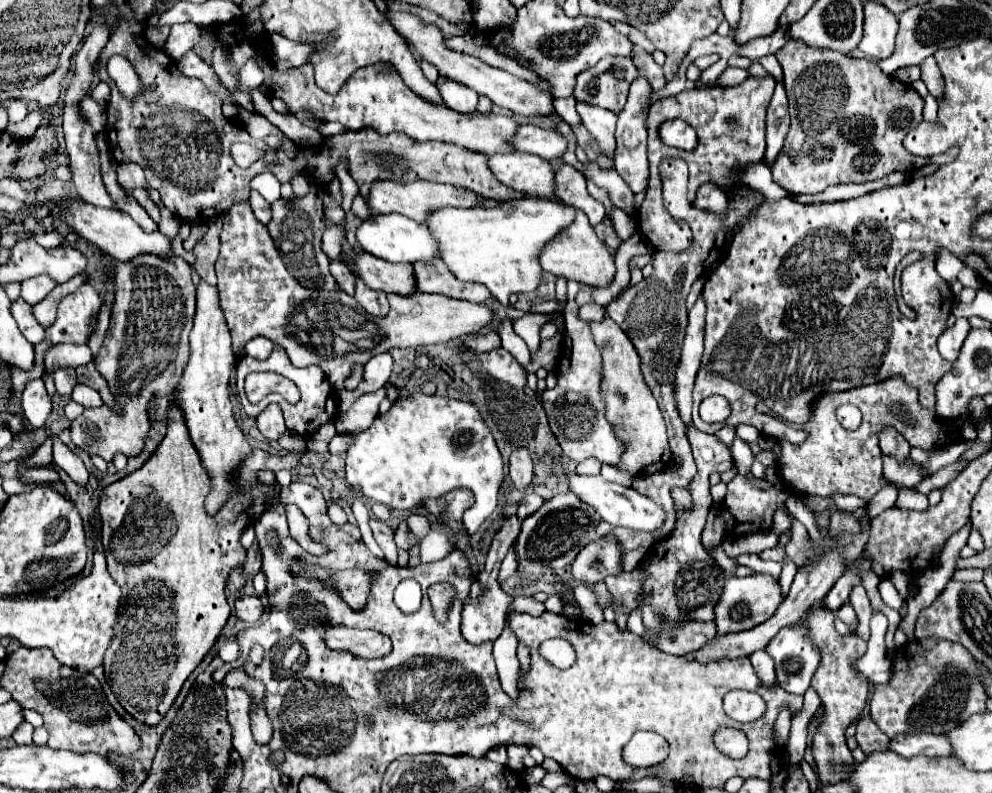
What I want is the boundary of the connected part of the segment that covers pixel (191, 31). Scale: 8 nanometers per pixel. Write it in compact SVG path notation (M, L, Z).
M184 22L184 24L174 24L170 28L170 36L166 40L164 50L178 60L180 56L184 56L188 50L192 50L196 46L196 42L200 40L200 28L192 22Z

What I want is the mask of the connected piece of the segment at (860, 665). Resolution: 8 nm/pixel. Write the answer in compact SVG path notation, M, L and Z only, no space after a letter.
M874 610L870 618L870 640L866 652L854 662L854 670L872 682L874 686L888 684L892 678L892 662L886 658L886 644L884 644L884 634L888 628L888 618L880 612Z

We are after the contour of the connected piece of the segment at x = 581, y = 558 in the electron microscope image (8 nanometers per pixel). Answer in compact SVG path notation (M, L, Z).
M614 534L592 540L572 562L572 578L586 586L594 586L606 576L622 572L622 546Z

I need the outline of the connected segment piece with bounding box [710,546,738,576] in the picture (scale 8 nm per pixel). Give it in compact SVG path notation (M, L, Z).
M716 546L712 552L710 552L712 556L714 556L714 560L716 560L716 564L722 568L722 572L726 574L726 576L734 576L736 574L736 562L732 560L732 558L728 558L724 552L722 552L722 546Z

